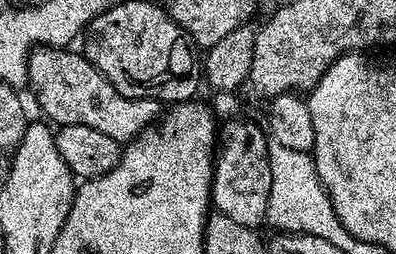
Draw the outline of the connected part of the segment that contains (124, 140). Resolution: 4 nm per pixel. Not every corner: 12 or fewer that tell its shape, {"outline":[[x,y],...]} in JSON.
{"outline":[[40,45],[27,90],[54,127],[84,124],[128,144],[158,121],[84,53]]}

